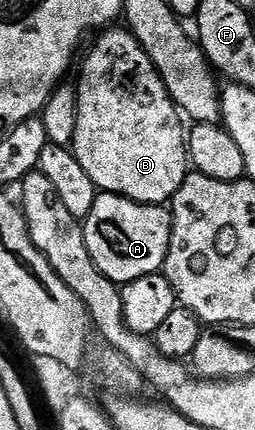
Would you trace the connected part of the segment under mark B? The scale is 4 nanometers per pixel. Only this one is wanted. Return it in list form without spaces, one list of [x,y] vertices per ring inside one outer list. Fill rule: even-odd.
[[[108,29],[84,59],[80,83],[75,84],[78,97],[78,129],[70,150],[78,157],[78,165],[86,169],[90,181],[101,192],[121,195],[136,203],[167,204],[178,193],[182,181],[190,174],[185,120],[170,97],[162,77],[131,31]]]

